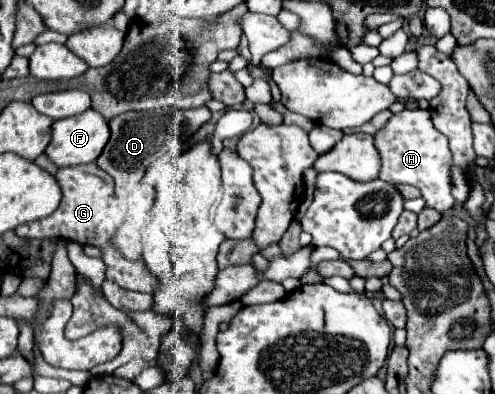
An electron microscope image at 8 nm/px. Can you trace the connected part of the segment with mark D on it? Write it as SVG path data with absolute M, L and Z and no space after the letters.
M193 108L185 112L125 112L115 118L111 118L109 128L111 128L111 140L103 148L97 166L103 168L111 178L115 180L115 194L125 196L125 192L137 184L147 166L163 154L163 146L167 138L177 138L181 144L189 140L193 132L197 132L199 126L203 126L209 120L211 112L207 108Z

